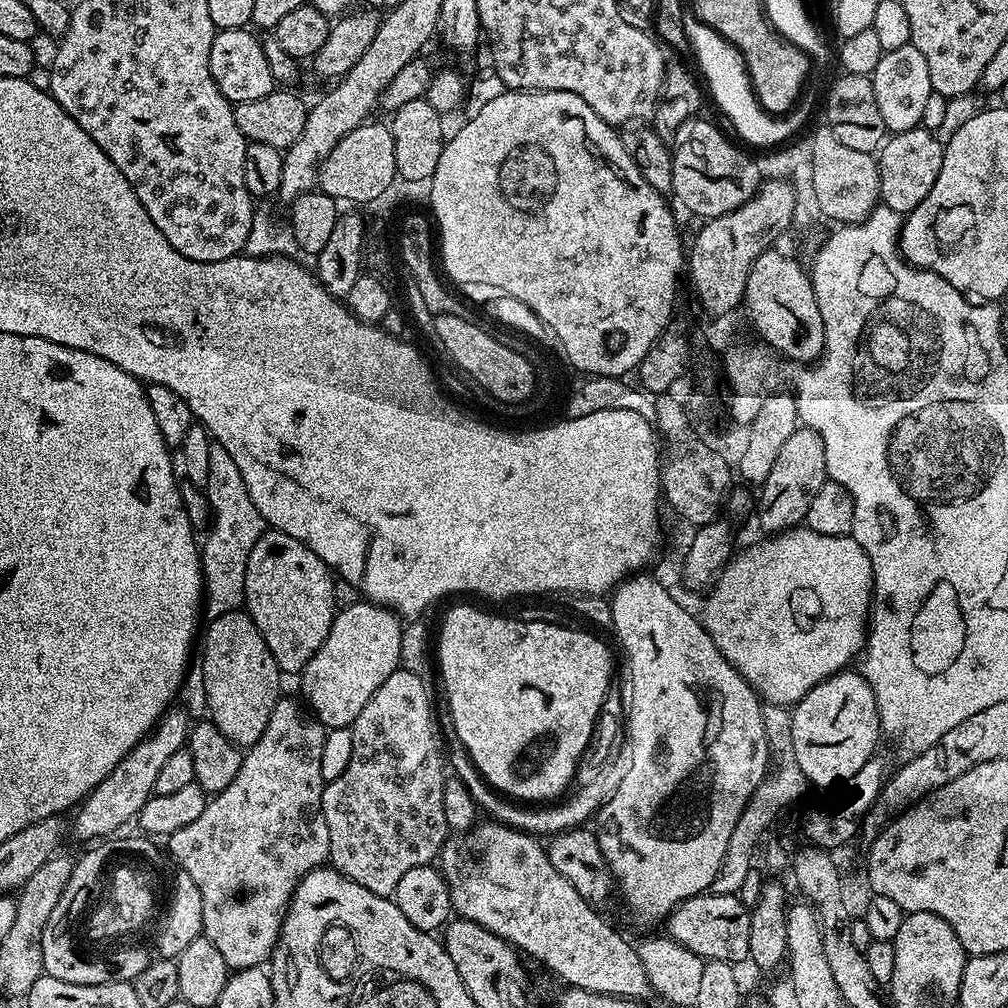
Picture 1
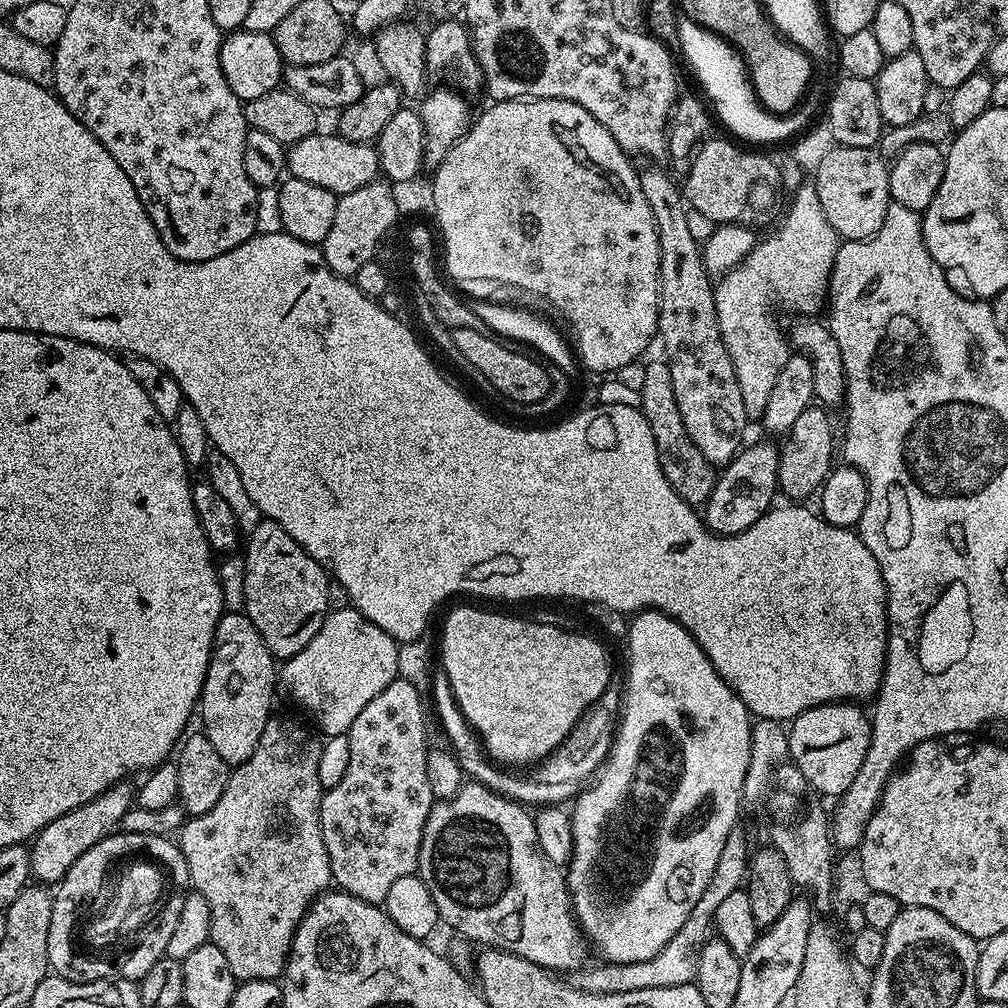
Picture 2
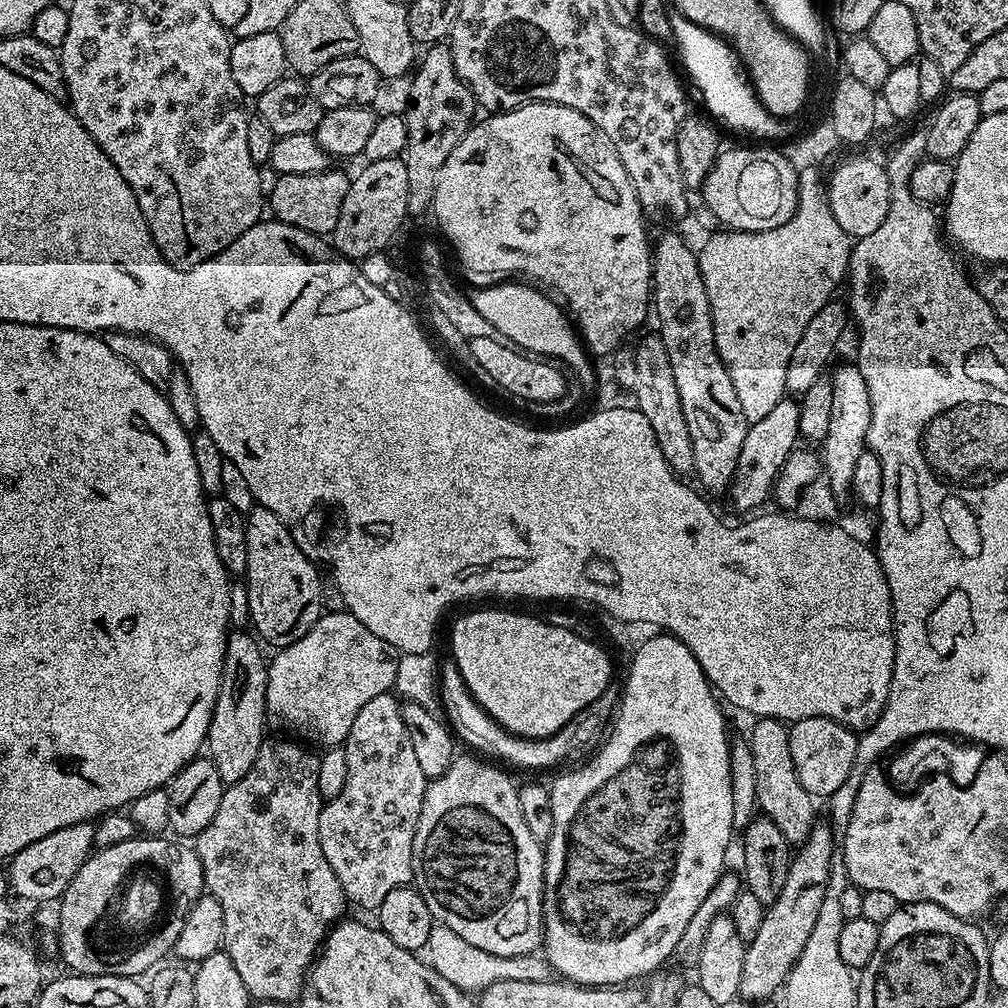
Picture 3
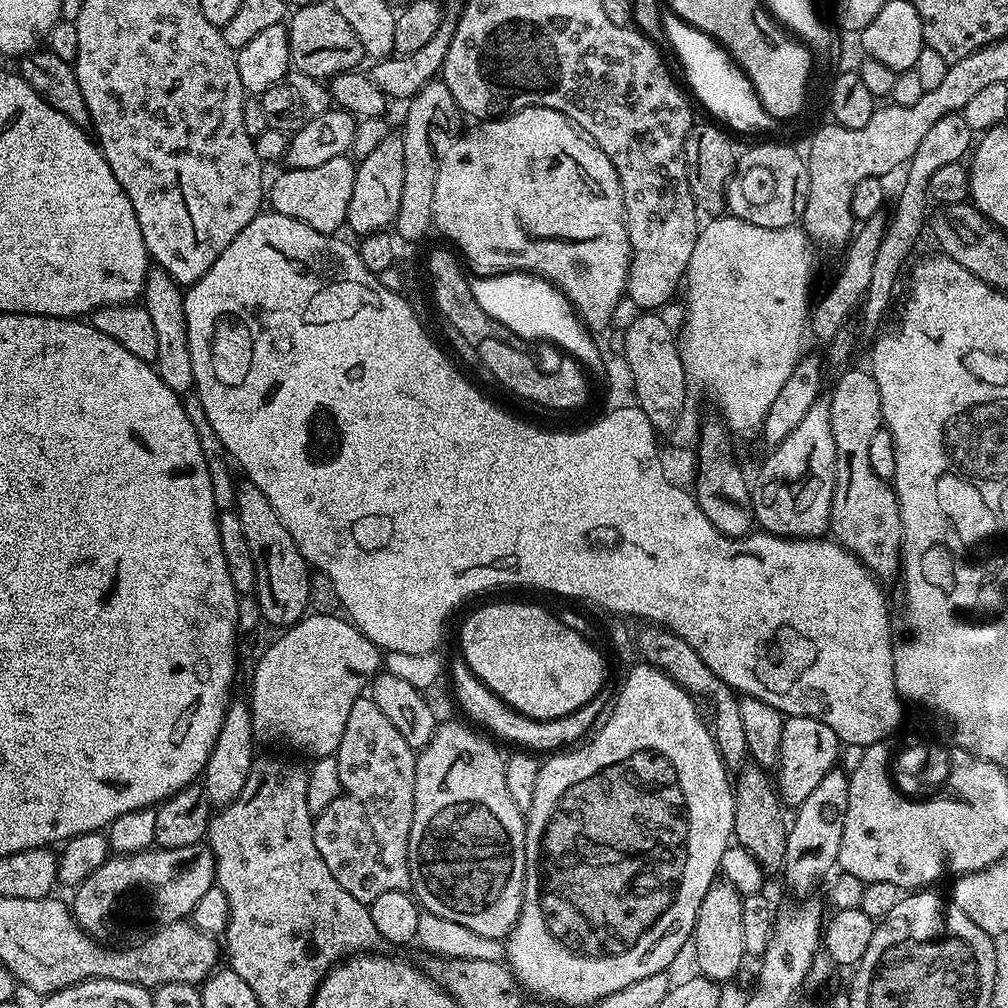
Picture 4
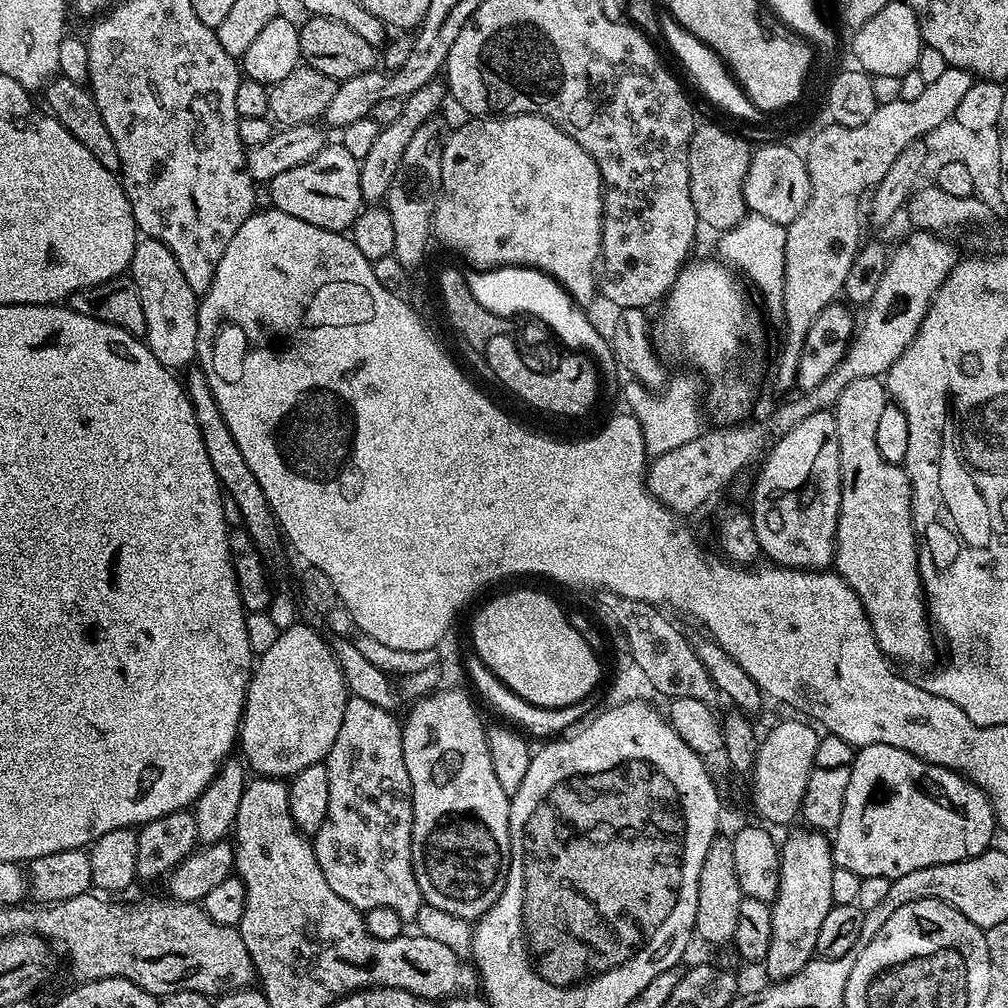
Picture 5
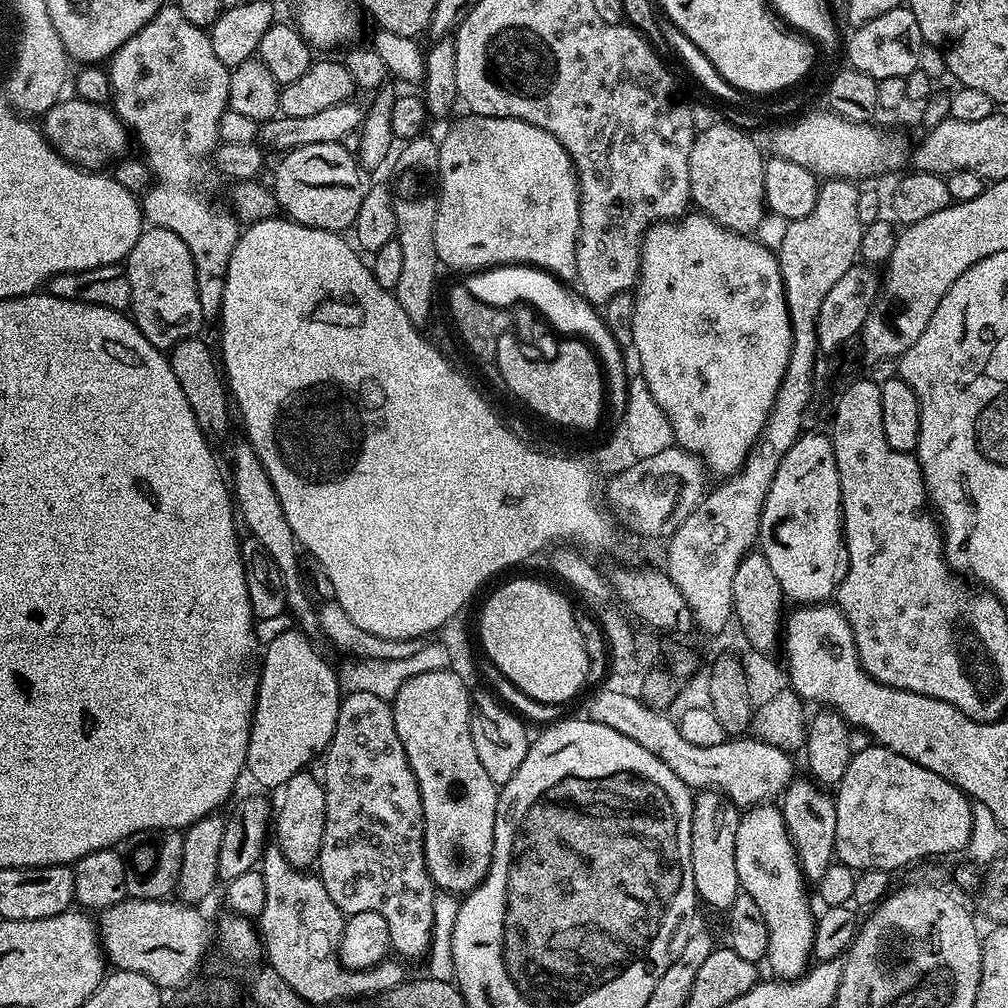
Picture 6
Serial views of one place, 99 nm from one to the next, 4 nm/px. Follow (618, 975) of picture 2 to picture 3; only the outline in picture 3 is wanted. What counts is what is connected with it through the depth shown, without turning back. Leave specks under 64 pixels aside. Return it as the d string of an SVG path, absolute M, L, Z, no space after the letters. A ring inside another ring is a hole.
M436 924L430 930L430 938L421 946L418 953L420 961L442 974L448 982L458 986L469 994L478 994L486 986L502 980L529 980L530 982L546 982L553 979L552 967L543 954L530 956L495 956L486 950L478 950L478 946L470 946L466 938L454 934L444 924Z

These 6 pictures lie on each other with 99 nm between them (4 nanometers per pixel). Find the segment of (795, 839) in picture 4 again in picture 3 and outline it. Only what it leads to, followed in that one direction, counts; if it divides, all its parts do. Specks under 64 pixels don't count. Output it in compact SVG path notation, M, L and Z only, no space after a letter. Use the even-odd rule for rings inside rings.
M831 823L813 824L810 834L803 844L795 849L790 870L786 874L786 886L774 903L764 909L762 927L758 934L747 941L742 962L742 986L739 999L764 1000L781 991L784 980L790 974L794 962L806 946L806 938L814 931L814 922L818 922L818 910L822 907L822 898L826 898L826 882L832 873L832 861L838 852L838 840L834 837Z

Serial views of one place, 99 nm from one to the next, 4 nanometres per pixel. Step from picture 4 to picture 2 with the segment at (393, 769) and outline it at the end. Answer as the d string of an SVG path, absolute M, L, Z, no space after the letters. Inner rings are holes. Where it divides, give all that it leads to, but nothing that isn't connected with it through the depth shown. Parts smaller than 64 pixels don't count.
M396 679L362 709L354 718L347 738L350 742L350 766L338 786L327 789L320 797L320 825L330 858L330 870L335 887L342 892L362 898L371 904L383 905L390 886L398 878L413 875L418 869L418 854L426 818L434 797L430 778L426 776L426 758L430 751L428 732L424 729L422 694L410 682Z

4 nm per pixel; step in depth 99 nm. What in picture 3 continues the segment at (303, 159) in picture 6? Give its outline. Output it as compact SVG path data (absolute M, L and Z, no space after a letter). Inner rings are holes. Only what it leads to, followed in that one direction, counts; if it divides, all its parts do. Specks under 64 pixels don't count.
M329 170L318 174L277 175L275 179L272 192L270 188L266 196L267 207L272 207L271 215L275 219L323 237L327 237L334 226L338 226L338 214L342 214L342 202L346 202L348 193L349 173Z

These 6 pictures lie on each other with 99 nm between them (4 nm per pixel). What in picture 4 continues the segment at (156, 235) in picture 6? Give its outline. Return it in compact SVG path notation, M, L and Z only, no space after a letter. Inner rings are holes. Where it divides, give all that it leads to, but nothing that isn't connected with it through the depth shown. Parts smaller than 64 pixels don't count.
M159 266L149 267L148 275L144 277L142 307L154 321L154 331L158 337L158 358L154 365L156 372L162 378L162 382L170 386L170 390L177 394L191 393L194 388L194 362L190 362L190 342L186 330L186 310L181 285Z

